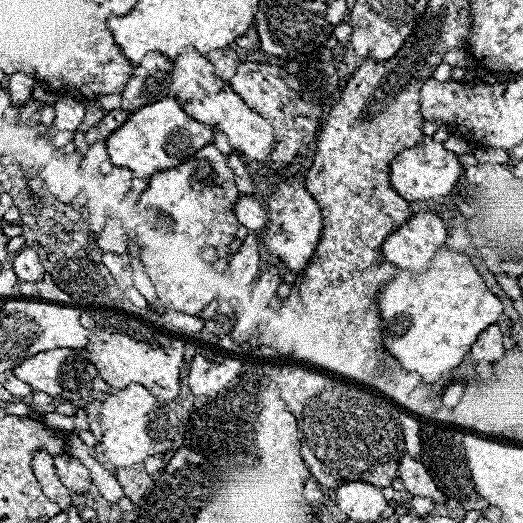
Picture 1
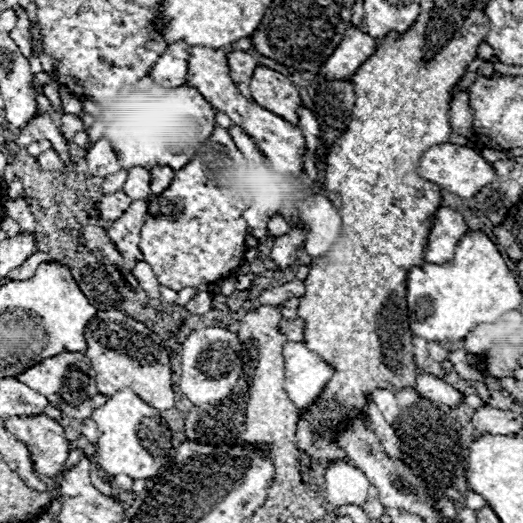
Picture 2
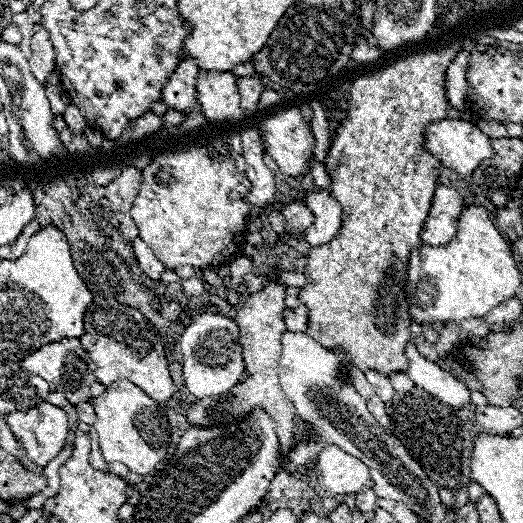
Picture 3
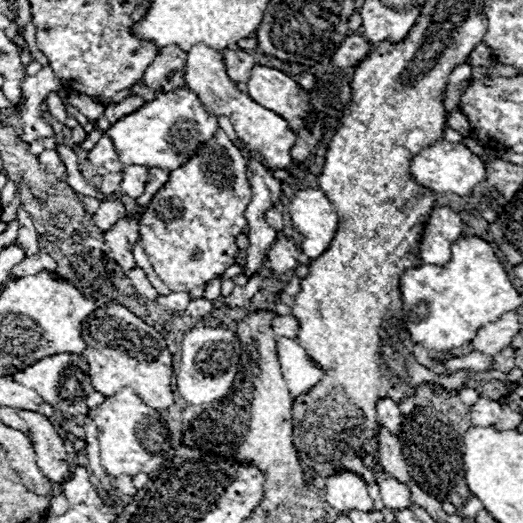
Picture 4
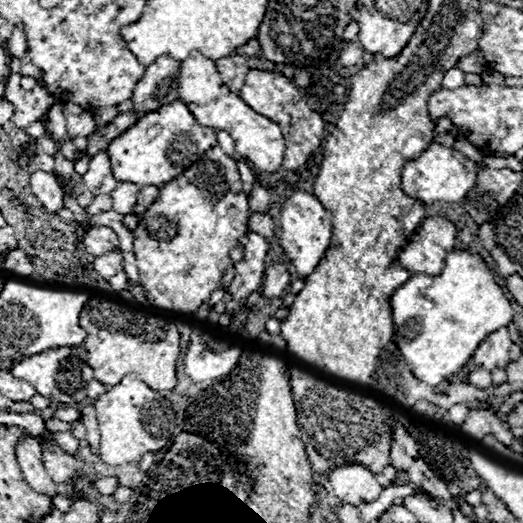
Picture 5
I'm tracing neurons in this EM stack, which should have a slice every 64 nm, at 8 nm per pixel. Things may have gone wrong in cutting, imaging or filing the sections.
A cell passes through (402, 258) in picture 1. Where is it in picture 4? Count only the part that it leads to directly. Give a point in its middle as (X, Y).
(445, 227)

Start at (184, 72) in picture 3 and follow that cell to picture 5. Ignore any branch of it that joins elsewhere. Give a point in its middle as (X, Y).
(160, 85)

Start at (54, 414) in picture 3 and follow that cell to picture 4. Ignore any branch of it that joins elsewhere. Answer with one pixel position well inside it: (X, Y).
(51, 450)

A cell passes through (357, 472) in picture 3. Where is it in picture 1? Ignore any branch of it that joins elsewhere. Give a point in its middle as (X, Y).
(362, 502)

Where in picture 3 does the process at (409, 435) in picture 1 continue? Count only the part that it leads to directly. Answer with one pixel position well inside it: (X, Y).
(382, 384)

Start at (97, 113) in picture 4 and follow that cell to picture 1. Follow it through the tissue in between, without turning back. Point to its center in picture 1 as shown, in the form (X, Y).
(70, 111)

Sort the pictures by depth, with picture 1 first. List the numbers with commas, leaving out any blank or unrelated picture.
1, 5, 4, 2, 3

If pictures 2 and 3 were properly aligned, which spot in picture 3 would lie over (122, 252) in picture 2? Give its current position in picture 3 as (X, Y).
(115, 224)

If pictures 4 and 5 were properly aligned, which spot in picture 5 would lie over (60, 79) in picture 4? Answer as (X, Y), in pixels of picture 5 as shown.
(56, 92)

